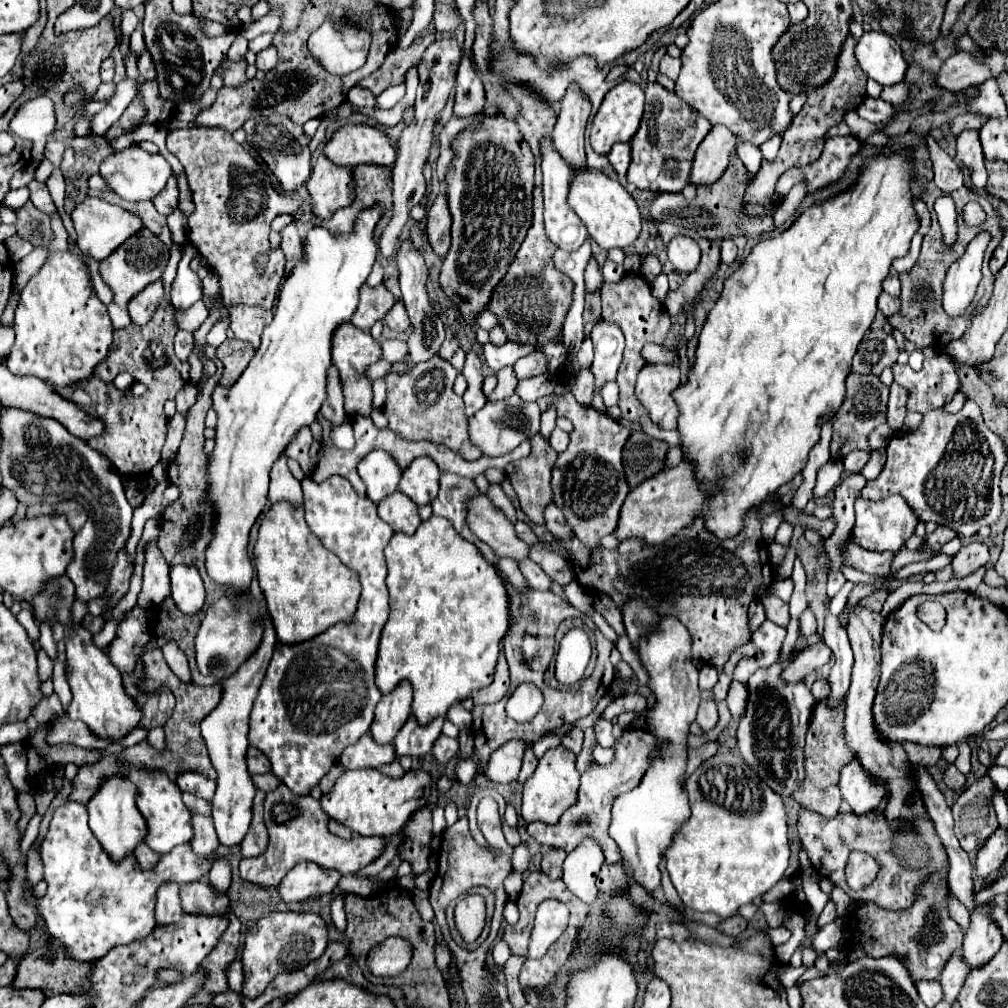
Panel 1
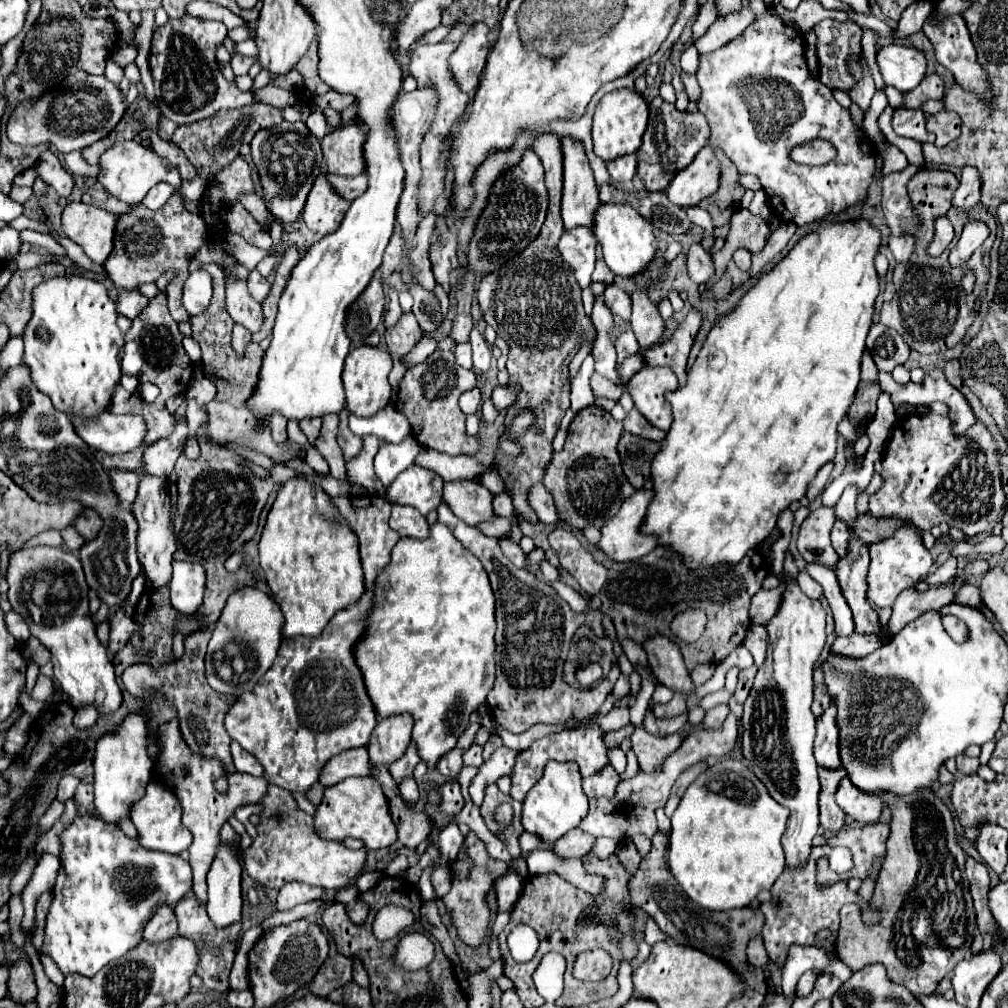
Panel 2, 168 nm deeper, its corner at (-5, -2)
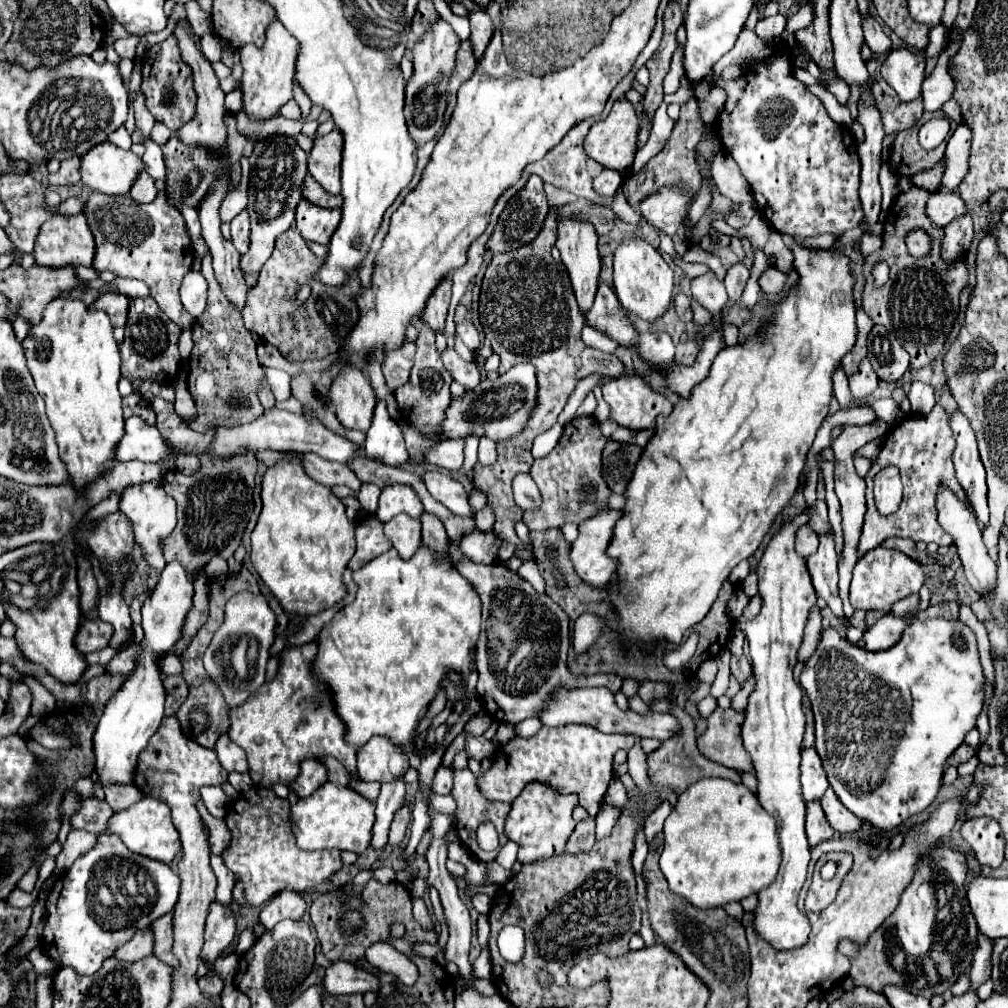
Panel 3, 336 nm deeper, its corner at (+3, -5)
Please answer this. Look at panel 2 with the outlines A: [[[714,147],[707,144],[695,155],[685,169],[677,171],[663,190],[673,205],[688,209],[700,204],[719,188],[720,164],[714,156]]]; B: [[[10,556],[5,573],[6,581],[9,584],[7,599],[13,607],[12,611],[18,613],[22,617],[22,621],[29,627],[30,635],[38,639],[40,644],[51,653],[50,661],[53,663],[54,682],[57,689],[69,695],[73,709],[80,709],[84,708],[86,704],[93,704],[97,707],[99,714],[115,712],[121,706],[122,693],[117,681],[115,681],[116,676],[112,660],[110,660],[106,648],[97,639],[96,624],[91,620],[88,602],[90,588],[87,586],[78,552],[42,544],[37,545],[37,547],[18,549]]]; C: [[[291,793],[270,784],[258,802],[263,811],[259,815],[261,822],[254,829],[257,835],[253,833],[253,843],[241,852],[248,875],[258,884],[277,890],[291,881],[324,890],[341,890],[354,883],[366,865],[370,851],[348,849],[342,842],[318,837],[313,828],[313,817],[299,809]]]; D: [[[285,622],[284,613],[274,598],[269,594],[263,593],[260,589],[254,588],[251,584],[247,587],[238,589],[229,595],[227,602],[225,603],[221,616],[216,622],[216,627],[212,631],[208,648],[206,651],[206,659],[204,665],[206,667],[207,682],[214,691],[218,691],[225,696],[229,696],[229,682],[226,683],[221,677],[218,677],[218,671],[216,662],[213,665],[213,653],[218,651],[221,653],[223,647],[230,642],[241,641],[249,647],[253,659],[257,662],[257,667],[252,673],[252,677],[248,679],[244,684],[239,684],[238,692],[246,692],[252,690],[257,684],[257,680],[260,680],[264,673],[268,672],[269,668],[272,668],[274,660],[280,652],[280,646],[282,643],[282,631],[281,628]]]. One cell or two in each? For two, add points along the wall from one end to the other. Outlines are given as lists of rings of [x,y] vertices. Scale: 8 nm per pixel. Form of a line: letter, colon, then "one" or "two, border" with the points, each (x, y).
A: one
B: one
C: one
D: one

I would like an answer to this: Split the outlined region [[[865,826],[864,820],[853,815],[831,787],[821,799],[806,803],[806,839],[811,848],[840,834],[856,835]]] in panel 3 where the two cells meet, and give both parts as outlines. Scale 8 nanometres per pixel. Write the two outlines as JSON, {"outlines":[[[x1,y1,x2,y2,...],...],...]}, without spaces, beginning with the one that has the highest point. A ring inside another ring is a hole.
{"outlines":[[[831,787,827,788,825,795,821,797,821,805,830,827,834,828,837,836,840,834,856,835,866,826,864,820,858,819,842,804]],[[821,799,811,800,809,803,806,803,805,829,806,839,809,841,809,847,811,848,837,836,836,831,834,831,833,827,830,827,826,819]]]}

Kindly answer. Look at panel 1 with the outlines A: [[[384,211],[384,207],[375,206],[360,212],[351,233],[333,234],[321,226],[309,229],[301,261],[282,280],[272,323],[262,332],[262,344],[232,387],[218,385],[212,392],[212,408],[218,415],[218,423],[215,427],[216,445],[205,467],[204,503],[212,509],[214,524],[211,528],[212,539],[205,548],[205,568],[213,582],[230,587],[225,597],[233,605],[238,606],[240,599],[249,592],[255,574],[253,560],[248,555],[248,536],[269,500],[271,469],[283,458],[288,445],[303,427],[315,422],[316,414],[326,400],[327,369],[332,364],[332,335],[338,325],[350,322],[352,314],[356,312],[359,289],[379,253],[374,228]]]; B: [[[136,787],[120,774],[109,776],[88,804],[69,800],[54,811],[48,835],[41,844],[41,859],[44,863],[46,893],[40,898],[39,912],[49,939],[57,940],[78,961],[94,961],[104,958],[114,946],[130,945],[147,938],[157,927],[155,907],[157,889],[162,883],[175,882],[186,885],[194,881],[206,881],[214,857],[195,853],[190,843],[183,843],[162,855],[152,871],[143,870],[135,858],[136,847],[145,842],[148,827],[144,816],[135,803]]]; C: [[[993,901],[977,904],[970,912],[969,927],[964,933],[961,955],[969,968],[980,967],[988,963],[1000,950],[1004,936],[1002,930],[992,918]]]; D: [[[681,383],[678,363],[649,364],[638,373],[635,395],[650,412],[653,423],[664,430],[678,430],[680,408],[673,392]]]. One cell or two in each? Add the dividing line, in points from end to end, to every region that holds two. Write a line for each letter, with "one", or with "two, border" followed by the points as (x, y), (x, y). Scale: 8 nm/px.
A: one
B: two, border (87, 804), (89, 828), (107, 856), (116, 863), (134, 856)
C: one
D: one

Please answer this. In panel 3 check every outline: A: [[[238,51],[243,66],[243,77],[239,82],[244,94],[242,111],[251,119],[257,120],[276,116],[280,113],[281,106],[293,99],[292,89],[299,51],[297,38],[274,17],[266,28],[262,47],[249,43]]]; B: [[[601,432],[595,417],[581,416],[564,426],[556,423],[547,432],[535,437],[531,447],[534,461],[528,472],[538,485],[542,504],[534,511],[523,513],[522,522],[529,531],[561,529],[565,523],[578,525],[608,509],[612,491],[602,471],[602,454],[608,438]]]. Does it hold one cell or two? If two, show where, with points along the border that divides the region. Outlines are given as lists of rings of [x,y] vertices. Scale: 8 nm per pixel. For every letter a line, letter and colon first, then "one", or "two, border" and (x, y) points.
A: one
B: two, border (564, 426), (550, 451), (534, 459)

